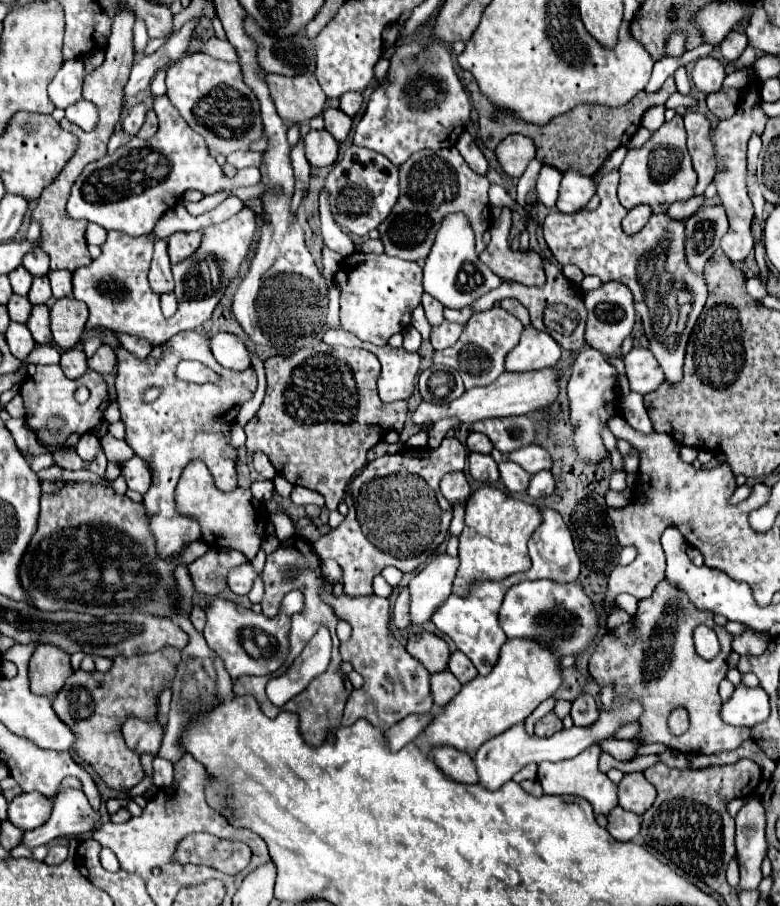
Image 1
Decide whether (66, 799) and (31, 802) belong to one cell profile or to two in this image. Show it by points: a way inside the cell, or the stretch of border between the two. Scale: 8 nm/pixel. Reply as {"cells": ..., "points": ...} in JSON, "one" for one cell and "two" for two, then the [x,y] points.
{"cells":"two","points":[[25,832],[35,829],[40,825],[43,825],[50,818],[53,809],[52,800]]}

